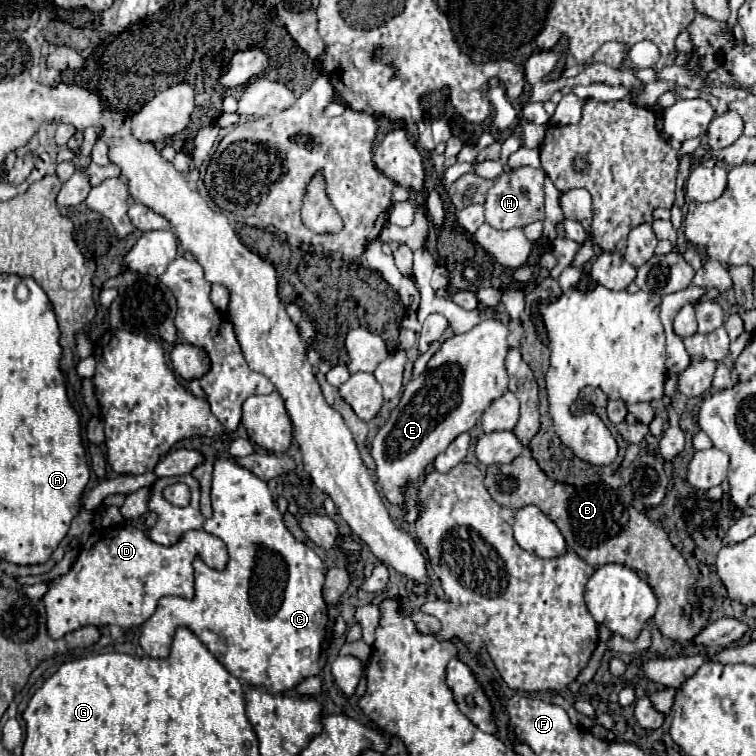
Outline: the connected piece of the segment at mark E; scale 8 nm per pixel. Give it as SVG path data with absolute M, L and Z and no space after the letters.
M497 318L481 320L469 332L447 338L427 362L425 372L405 386L397 408L377 432L371 448L377 464L377 482L393 504L403 502L405 484L419 482L425 466L459 434L471 430L489 404L507 392L507 334L507 326Z

